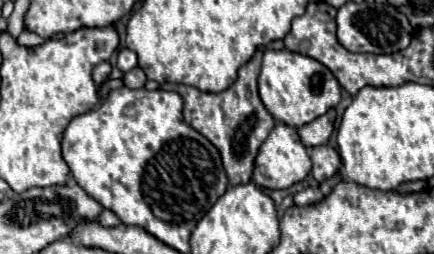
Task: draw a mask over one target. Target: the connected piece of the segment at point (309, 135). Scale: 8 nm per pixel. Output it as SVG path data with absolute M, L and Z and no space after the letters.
M330 109L326 115L314 119L312 123L306 123L306 125L298 127L300 141L302 141L308 149L312 149L312 147L316 147L316 145L328 143L330 135L332 135L332 131L334 131L334 117L336 117L336 113L334 113L334 109Z

